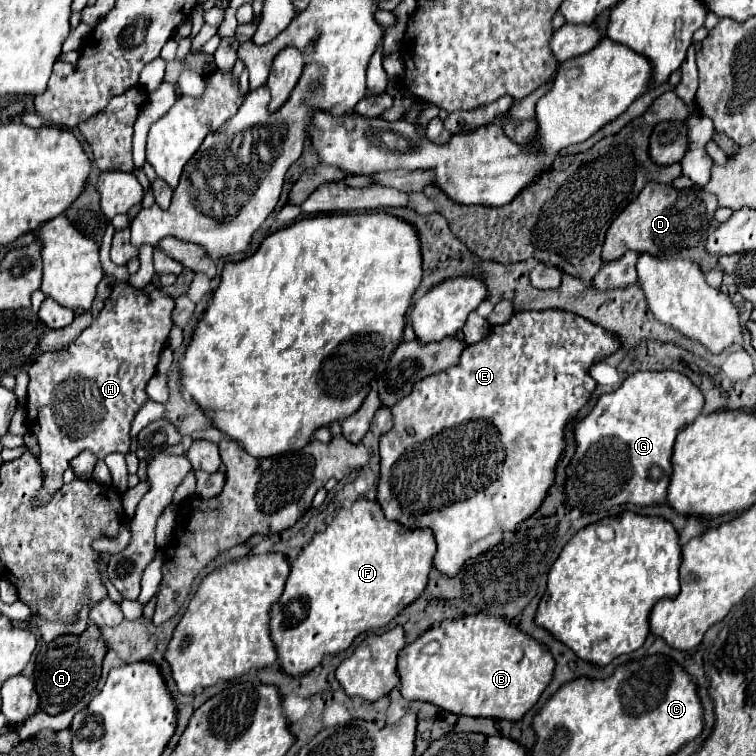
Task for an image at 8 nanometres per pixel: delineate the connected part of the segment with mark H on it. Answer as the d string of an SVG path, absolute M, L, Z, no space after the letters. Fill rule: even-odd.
M119 282L111 292L111 298L107 298L99 318L89 328L85 328L81 336L69 344L69 348L41 354L37 362L29 368L31 382L27 388L27 406L35 406L37 416L29 416L27 424L31 426L31 432L35 432L39 438L39 462L45 474L38 505L48 503L55 493L59 492L59 488L63 486L63 472L67 470L69 462L83 450L95 452L97 458L105 458L111 452L129 452L131 422L143 402L147 402L145 386L155 376L159 354L173 326L173 308L173 296L163 294L153 284L133 288L127 282Z

